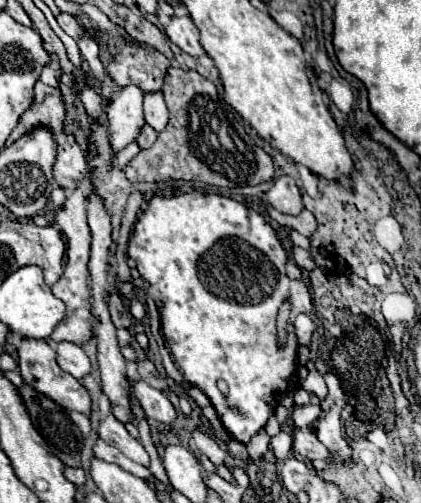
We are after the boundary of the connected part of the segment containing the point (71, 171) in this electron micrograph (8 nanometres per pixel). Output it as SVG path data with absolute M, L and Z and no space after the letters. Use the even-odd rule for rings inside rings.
M69 135L65 139L65 143L59 143L59 149L57 149L57 161L53 167L55 181L61 189L73 191L73 189L77 189L79 181L87 177L87 173L89 173L87 159L85 159L83 151L79 149L75 137Z

